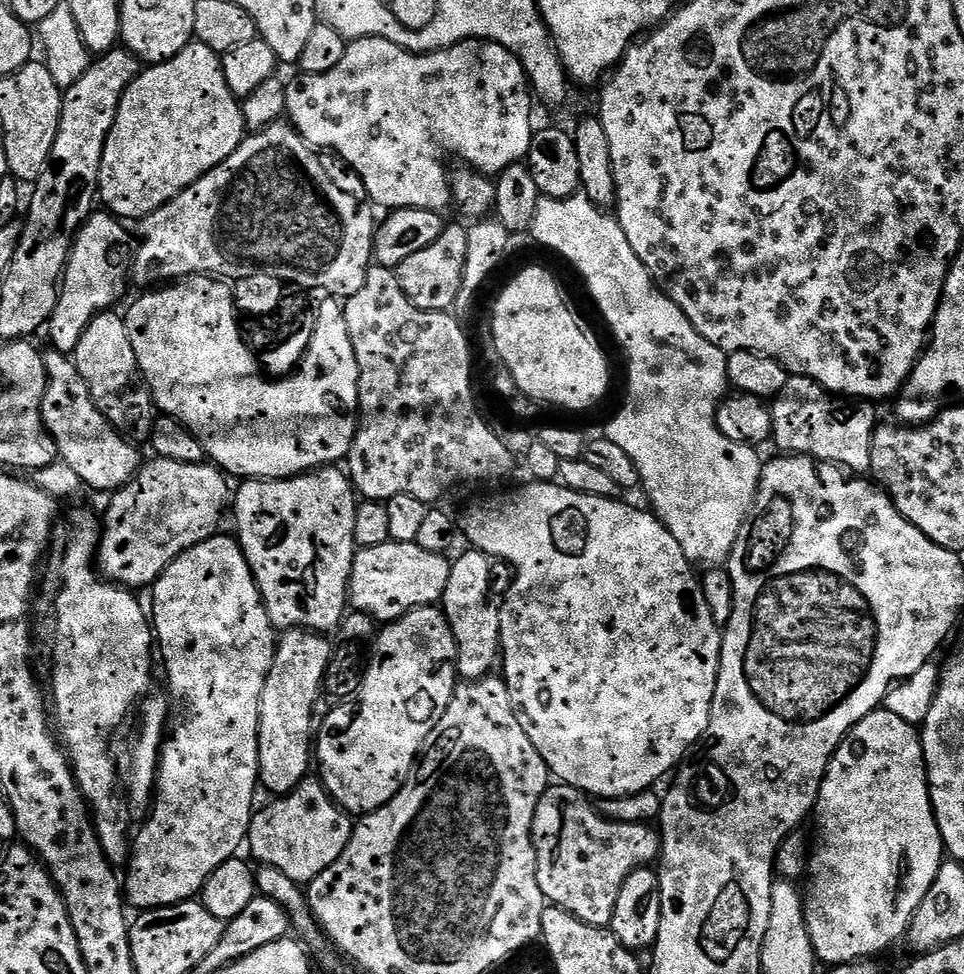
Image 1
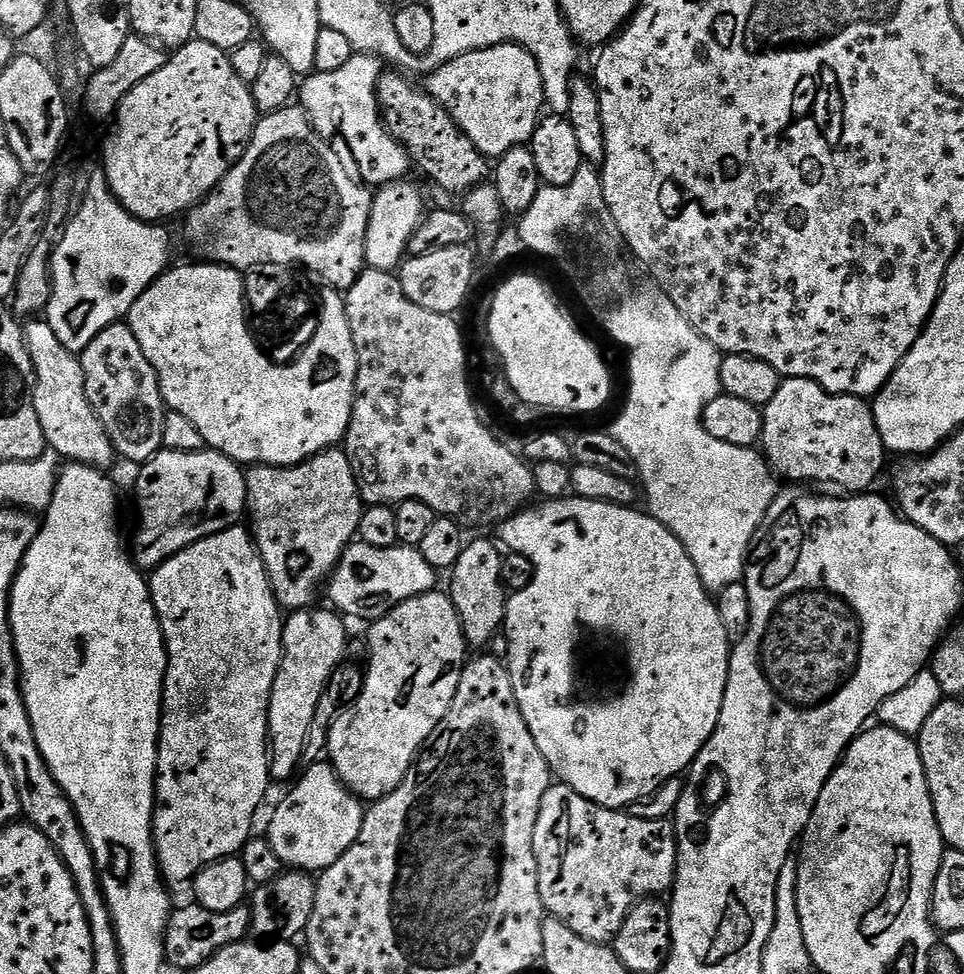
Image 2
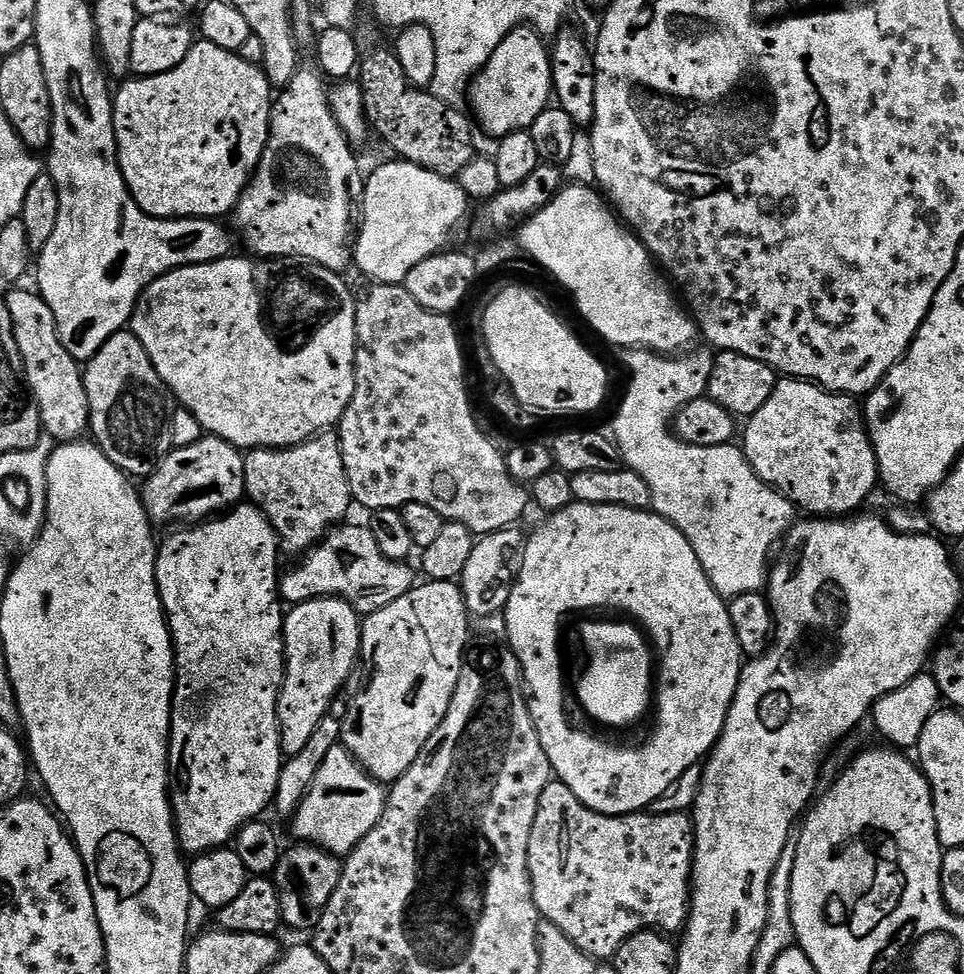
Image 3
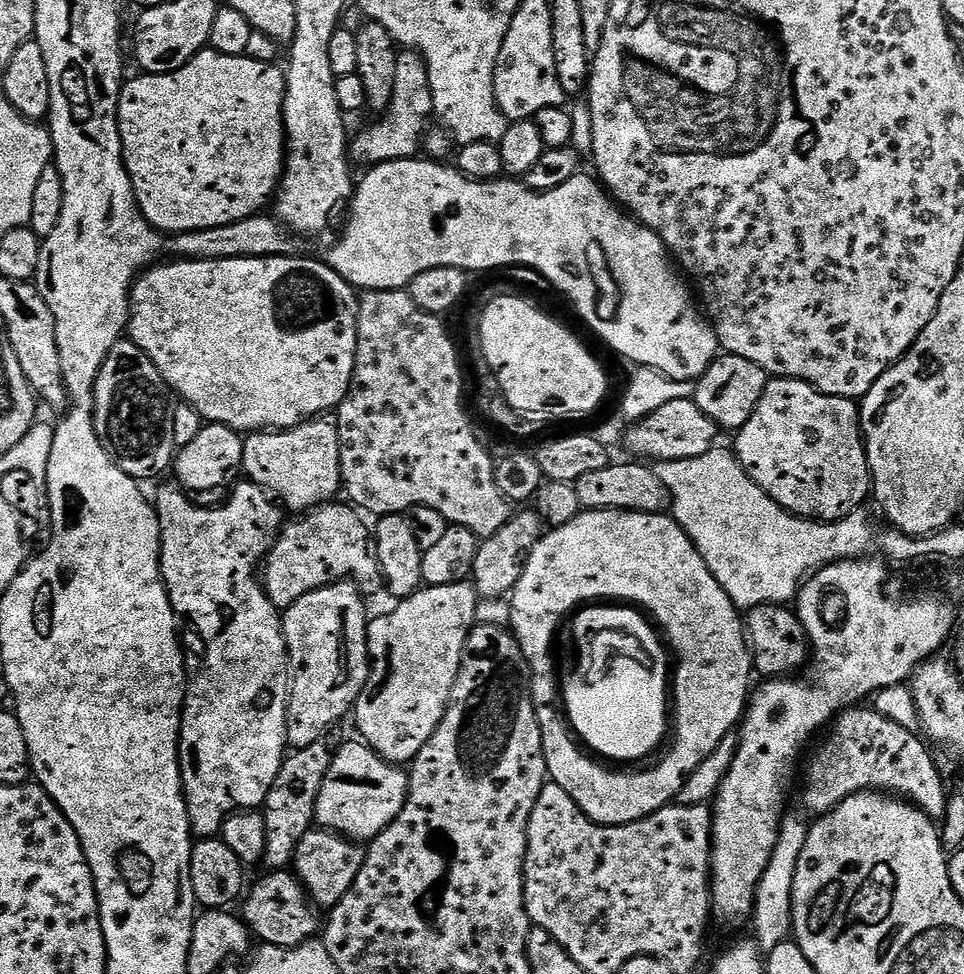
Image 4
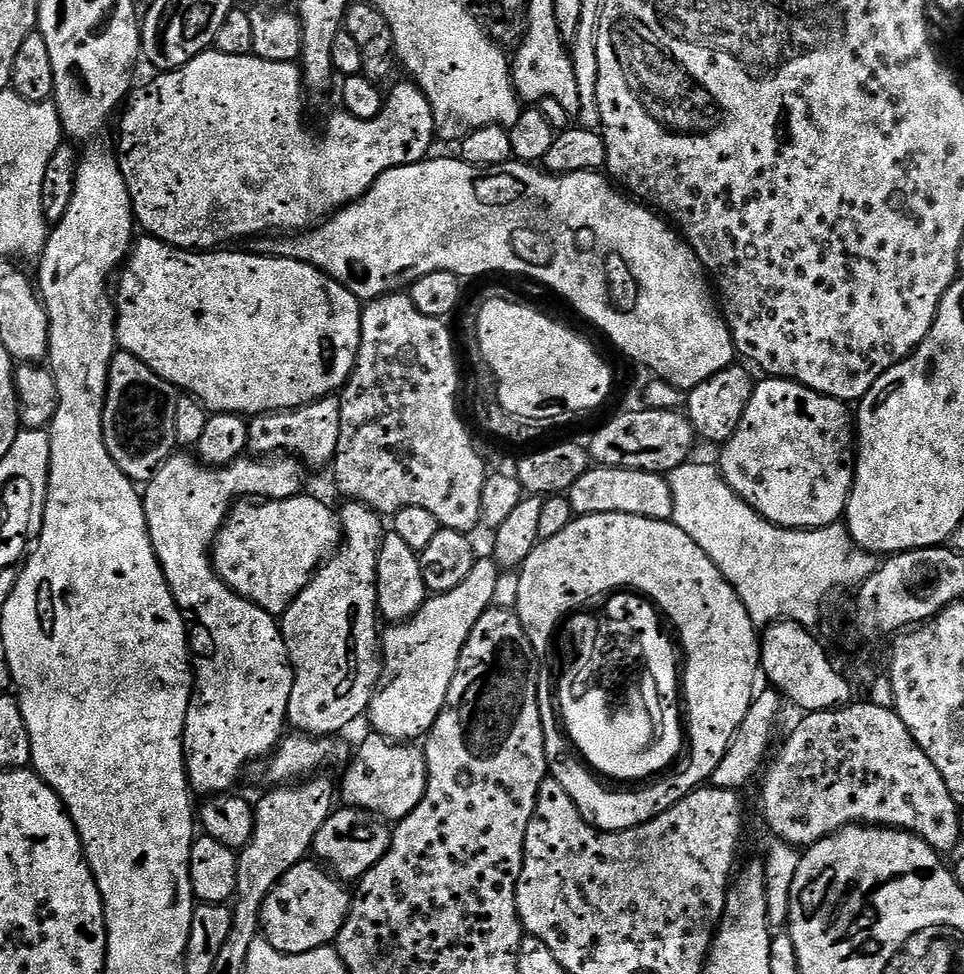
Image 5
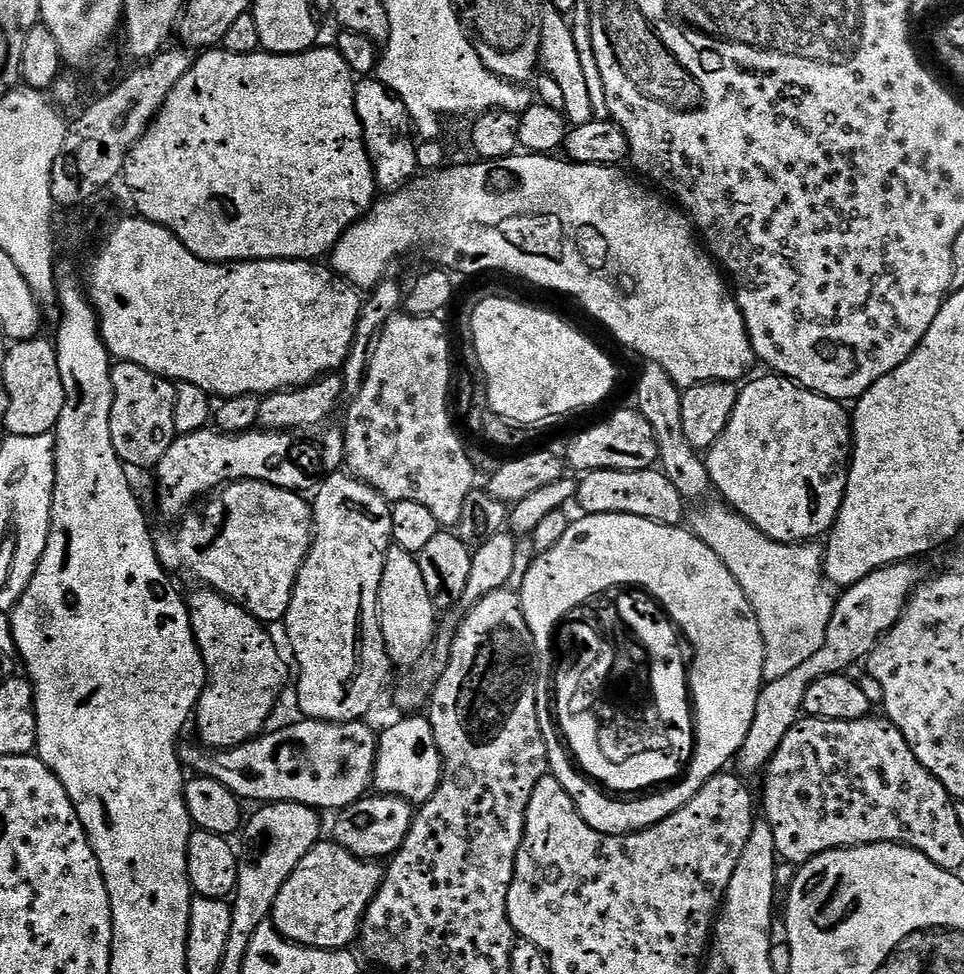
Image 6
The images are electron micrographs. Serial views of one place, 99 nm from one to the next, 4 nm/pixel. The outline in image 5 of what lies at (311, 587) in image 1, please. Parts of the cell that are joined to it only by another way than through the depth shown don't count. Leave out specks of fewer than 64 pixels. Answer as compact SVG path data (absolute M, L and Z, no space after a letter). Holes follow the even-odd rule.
M333 394L306 404L303 408L294 408L283 412L270 412L262 416L254 416L248 420L248 452L263 458L269 454L287 454L305 464L313 464L320 468L336 455L338 434L340 433L340 398Z

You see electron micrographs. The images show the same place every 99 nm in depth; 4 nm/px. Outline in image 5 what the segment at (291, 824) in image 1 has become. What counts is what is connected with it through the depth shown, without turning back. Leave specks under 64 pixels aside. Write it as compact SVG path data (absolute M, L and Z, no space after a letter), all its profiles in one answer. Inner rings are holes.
M368 734L368 737L361 742L360 745L355 745L354 751L350 756L350 763L343 769L344 772L344 781L339 781L338 792L344 795L343 803L345 805L351 806L353 808L364 808L368 812L371 812L374 816L379 816L389 822L399 822L404 820L409 816L410 813L414 810L414 806L418 806L418 802L422 802L422 798L426 794L426 782L428 781L428 771L426 770L426 758L424 757L423 747L417 746L412 742L393 742L387 740L385 736L378 736L375 734Z

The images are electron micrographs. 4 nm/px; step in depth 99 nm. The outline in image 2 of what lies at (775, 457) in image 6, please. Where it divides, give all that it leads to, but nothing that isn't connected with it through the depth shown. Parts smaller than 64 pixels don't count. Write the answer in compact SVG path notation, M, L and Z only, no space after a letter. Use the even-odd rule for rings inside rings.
M788 378L762 411L762 455L777 477L785 476L796 486L833 484L848 494L867 493L879 478L886 449L867 399L835 396L813 380Z

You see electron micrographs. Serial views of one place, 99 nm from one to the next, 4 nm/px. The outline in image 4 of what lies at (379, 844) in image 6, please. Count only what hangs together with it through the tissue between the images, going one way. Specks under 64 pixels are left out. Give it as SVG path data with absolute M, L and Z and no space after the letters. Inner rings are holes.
M314 826L298 842L298 850L292 855L291 867L313 905L320 910L331 910L344 897L346 890L354 886L354 878L358 878L358 870L362 870L364 854L365 849L347 836Z

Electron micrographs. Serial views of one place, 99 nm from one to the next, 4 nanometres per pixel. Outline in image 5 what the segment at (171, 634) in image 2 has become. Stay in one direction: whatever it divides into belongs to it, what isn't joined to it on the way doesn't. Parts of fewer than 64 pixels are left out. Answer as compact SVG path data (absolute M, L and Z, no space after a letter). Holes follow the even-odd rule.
M287 454L241 458L223 466L209 466L192 456L169 456L143 485L142 499L154 554L170 586L170 594L188 626L188 642L194 657L192 704L184 723L184 769L188 771L191 791L196 794L205 792L203 795L211 798L217 794L231 793L244 767L251 760L263 761L280 743L288 724L288 703L294 686L294 674L277 617L242 598L224 583L212 565L210 549L237 500L283 498L289 493L299 493L300 464Z

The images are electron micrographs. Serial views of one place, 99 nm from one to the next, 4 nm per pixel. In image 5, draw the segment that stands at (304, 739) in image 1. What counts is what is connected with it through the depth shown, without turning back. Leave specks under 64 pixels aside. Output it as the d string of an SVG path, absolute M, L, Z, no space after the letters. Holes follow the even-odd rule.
M355 502L345 503L345 508L339 509L340 527L342 529L343 540L339 548L324 561L316 570L312 581L296 595L296 601L284 611L282 617L282 631L284 641L286 642L286 650L288 657L292 663L292 672L294 674L294 686L290 694L290 702L288 703L288 724L291 725L297 733L307 734L309 736L332 736L340 734L347 724L352 724L356 719L363 717L368 711L368 703L372 697L372 691L376 688L376 683L380 680L380 670L382 667L382 632L378 627L376 629L376 620L378 621L378 609L376 607L376 555L380 549L380 541L386 535L386 524L382 521L381 513L372 511L364 504Z

